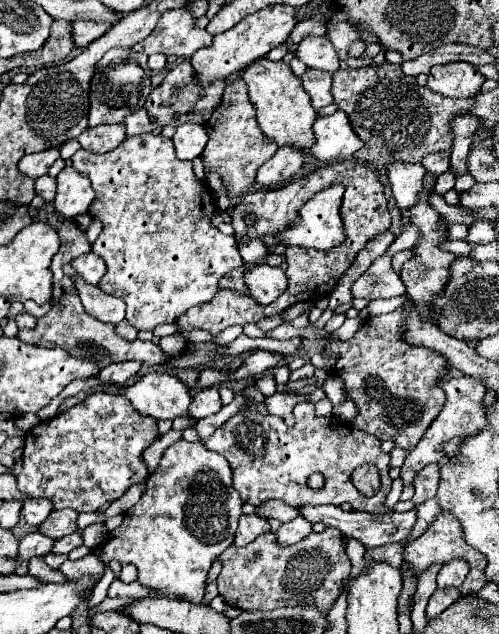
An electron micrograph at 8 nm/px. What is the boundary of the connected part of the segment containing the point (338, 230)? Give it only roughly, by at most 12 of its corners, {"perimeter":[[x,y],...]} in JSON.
{"perimeter":[[343,184],[317,192],[279,244],[329,250],[345,240]]}

